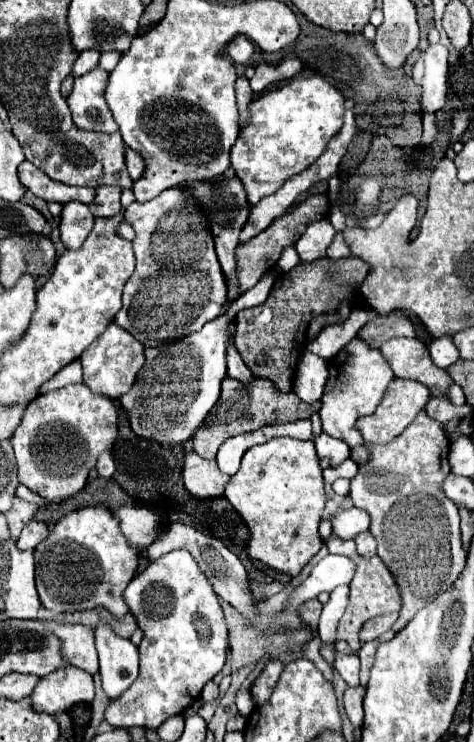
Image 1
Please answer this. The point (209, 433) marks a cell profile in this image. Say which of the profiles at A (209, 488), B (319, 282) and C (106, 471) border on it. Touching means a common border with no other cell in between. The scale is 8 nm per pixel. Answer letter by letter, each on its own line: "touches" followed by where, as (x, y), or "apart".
A: touches (201, 454)
B: touches (272, 384)
C: apart

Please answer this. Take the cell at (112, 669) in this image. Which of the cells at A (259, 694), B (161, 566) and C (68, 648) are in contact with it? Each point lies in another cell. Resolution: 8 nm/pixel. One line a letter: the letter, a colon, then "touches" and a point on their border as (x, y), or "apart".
A: apart
B: touches (135, 678)
C: touches (96, 650)

